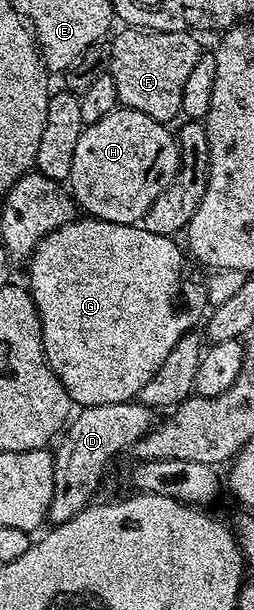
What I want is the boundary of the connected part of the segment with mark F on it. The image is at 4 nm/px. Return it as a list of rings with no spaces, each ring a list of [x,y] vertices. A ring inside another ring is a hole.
[[[131,26],[121,29],[110,40],[110,74],[114,78],[114,90],[118,90],[120,104],[130,110],[150,114],[150,118],[159,124],[172,122],[175,116],[181,115],[182,90],[186,86],[186,78],[190,78],[195,63],[202,55],[202,48],[196,41],[199,39],[189,31],[149,32],[147,28]]]

